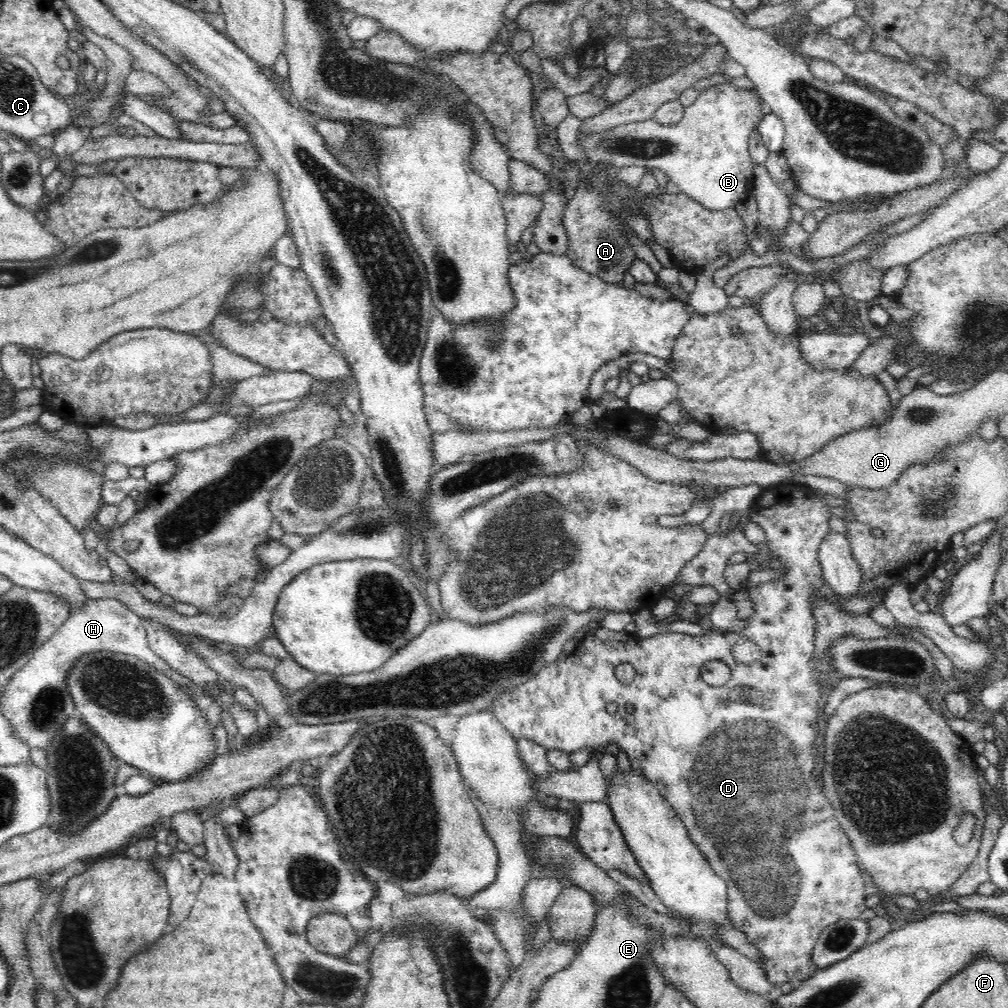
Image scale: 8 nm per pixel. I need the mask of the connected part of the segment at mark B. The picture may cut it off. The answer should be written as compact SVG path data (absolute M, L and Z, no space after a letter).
M726 83L711 86L700 92L693 104L684 110L684 116L678 124L666 126L648 119L630 124L620 124L616 128L598 132L598 134L576 134L578 145L584 147L586 159L581 166L589 167L596 164L609 164L609 166L622 169L626 166L659 168L669 176L681 192L684 192L696 202L699 202L708 210L728 210L734 208L745 200L751 192L752 169L754 162L748 151L748 138L765 114L758 102L755 91L738 89L736 86Z

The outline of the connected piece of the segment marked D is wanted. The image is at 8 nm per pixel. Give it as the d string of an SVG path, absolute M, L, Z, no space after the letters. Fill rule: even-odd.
M784 482L764 488L761 497L750 508L748 517L749 520L759 524L764 529L765 548L770 549L784 564L786 573L770 583L764 583L751 589L746 586L744 590L740 590L746 591L755 604L755 613L746 619L745 630L732 633L707 632L700 636L680 634L680 632L662 632L662 634L656 634L656 636L650 636L650 638L641 638L626 631L612 632L600 626L597 630L588 631L575 652L566 657L565 660L560 659L554 664L550 664L550 666L544 666L528 682L524 682L516 688L504 692L502 696L498 696L490 708L495 717L512 733L512 736L533 740L533 742L546 749L556 748L572 753L577 750L584 750L584 748L592 748L593 750L599 746L608 747L608 744L616 744L624 750L631 762L631 768L641 772L650 782L654 783L659 793L674 807L674 810L682 819L684 827L688 829L688 835L692 837L692 841L704 854L709 867L714 870L717 876L726 881L729 901L728 919L732 921L732 927L746 933L748 941L756 945L756 949L762 952L764 962L758 963L767 973L768 979L774 983L774 988L780 988L784 982L792 982L794 988L796 988L802 981L812 978L818 972L818 967L813 963L811 952L824 928L838 922L838 920L859 918L868 908L871 900L864 889L865 881L861 876L861 868L857 864L857 855L853 850L853 844L843 832L838 819L836 819L836 811L832 808L832 804L828 802L826 794L822 792L818 780L814 778L810 782L810 774L814 772L814 766L825 766L825 761L822 758L824 750L818 750L819 756L814 758L816 756L817 737L822 733L823 723L820 722L821 711L818 709L818 700L822 698L822 692L820 691L822 684L820 672L822 670L820 670L819 664L816 664L816 651L814 651L817 628L816 619L814 619L814 613L812 613L812 598L816 596L818 588L824 584L825 580L824 571L822 571L822 565L820 565L820 559L818 559L818 550L820 550L824 538L833 530L828 521L830 516L832 516L830 506L826 504L824 496L818 490L791 486L790 483ZM741 639L750 639L759 646L760 658L752 664L738 663L732 655L736 642ZM708 660L720 660L729 666L731 677L727 683L722 686L711 686L704 682L700 668ZM623 662L632 664L636 671L633 681L628 685L618 681L614 675L614 668ZM608 702L616 702L618 708L616 713L606 711L605 704L608 704ZM626 704L632 704L635 711L631 714L627 713Z

